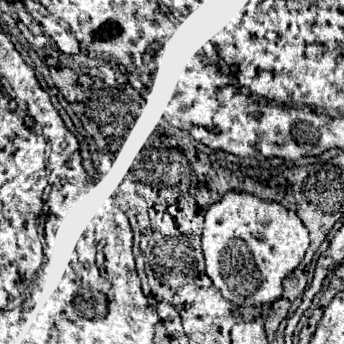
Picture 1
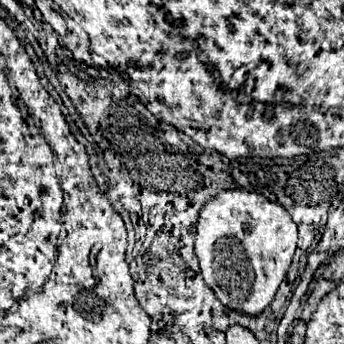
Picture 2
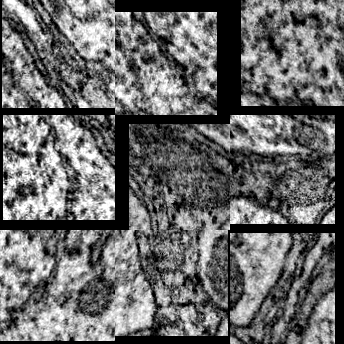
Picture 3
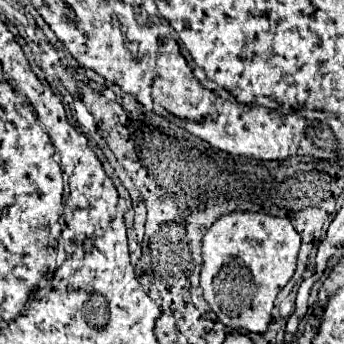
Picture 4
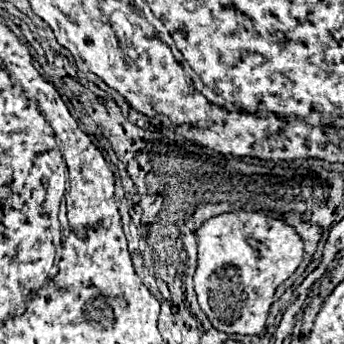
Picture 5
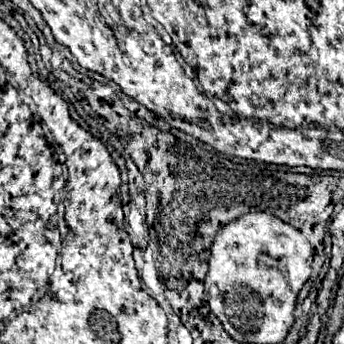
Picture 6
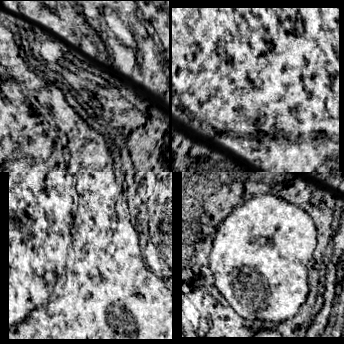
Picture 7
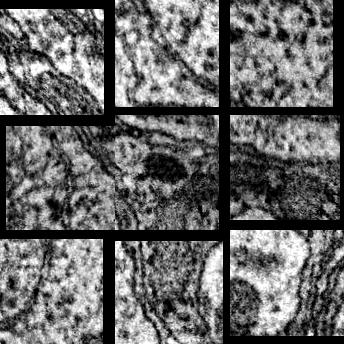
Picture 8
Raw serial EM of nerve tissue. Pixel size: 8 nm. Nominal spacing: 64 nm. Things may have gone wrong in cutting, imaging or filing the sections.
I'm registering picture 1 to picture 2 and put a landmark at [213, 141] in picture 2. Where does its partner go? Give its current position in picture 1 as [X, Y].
[223, 142]

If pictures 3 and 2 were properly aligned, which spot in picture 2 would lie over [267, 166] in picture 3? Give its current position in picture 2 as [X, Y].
[272, 170]

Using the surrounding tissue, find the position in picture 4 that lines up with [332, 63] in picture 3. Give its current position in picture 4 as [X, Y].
[324, 67]

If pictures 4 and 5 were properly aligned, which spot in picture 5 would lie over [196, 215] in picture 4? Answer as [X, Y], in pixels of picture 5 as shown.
[188, 210]

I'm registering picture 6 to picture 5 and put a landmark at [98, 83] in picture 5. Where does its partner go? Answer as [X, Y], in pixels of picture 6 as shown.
[101, 79]

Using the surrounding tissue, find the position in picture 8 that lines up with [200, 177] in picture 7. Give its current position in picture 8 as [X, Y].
[185, 193]

